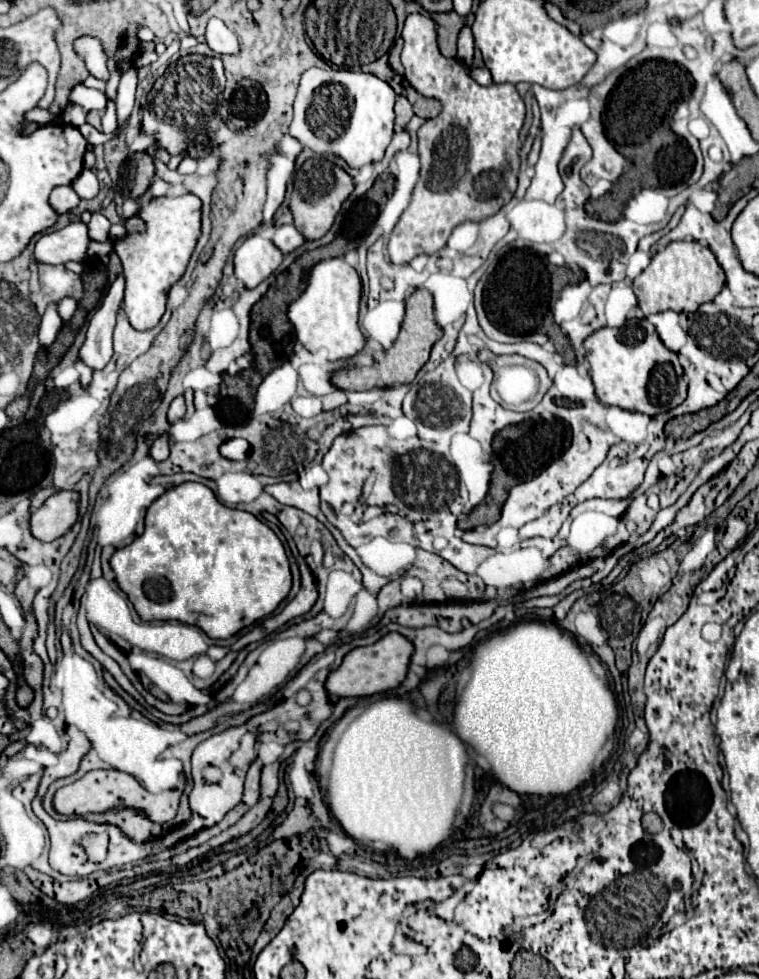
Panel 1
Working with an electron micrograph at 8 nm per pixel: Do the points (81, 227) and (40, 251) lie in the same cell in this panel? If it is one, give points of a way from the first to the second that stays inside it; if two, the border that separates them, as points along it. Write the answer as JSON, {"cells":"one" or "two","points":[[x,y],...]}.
{"cells":"one","points":[[60,243]]}

